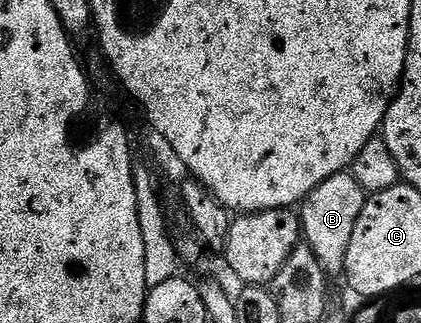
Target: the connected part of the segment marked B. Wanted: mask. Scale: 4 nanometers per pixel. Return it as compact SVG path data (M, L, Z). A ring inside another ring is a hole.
M346 171L331 175L331 179L323 179L323 183L319 183L319 187L315 187L315 191L311 191L311 195L299 206L304 244L309 246L319 267L330 279L344 274L347 247L351 247L351 235L355 232L355 223L359 223L366 196L366 191L352 172Z

